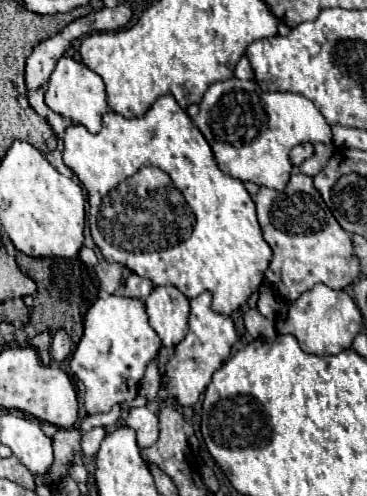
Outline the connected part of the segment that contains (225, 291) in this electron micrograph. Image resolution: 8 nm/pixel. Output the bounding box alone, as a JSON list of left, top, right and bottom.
[64,96,272,314]

